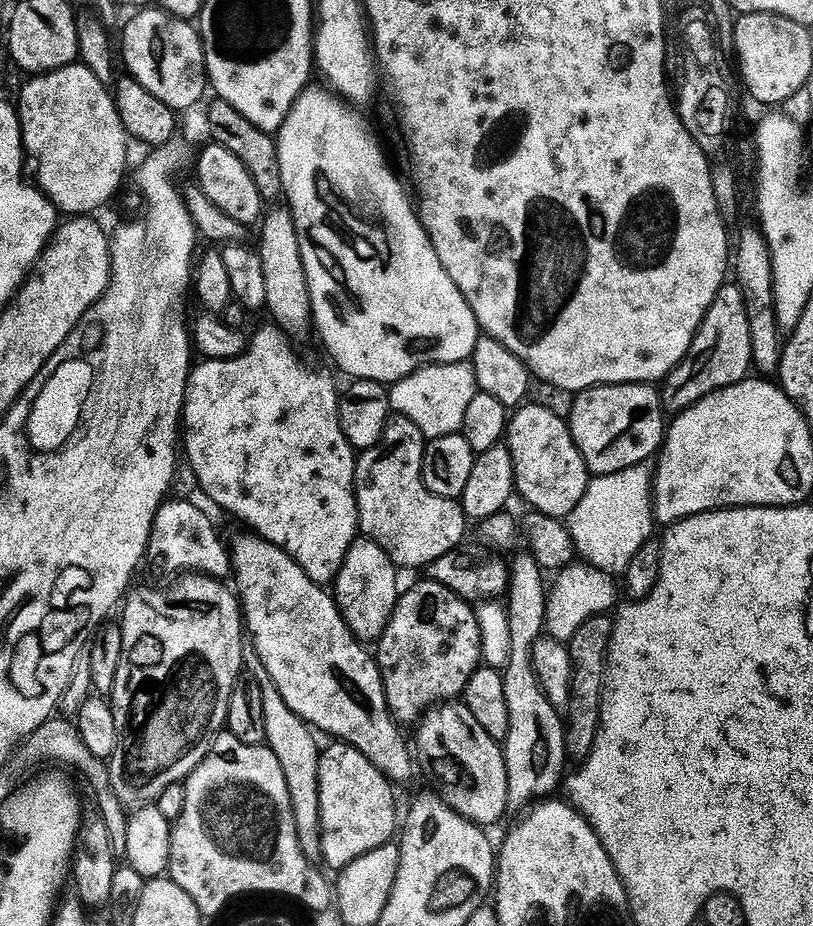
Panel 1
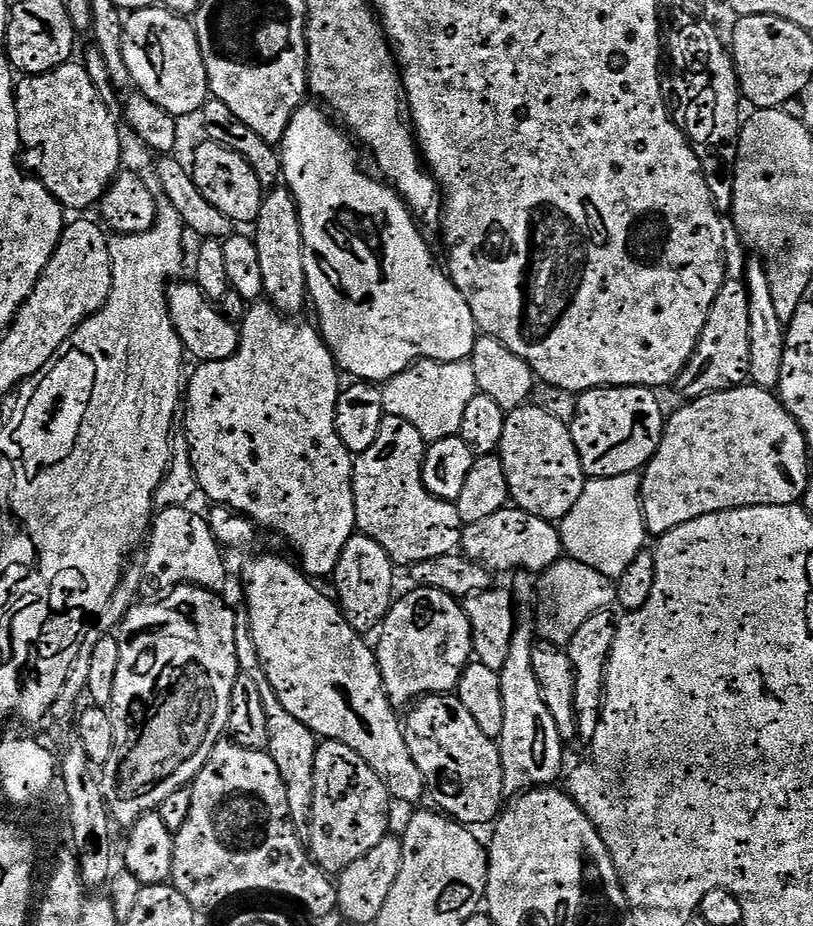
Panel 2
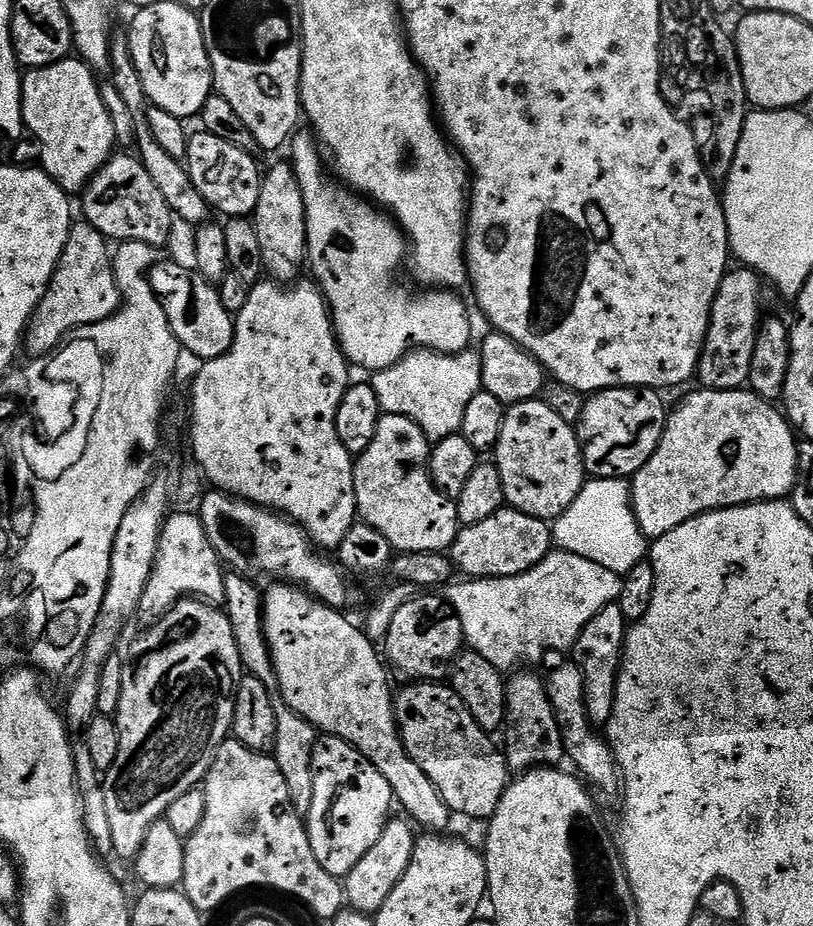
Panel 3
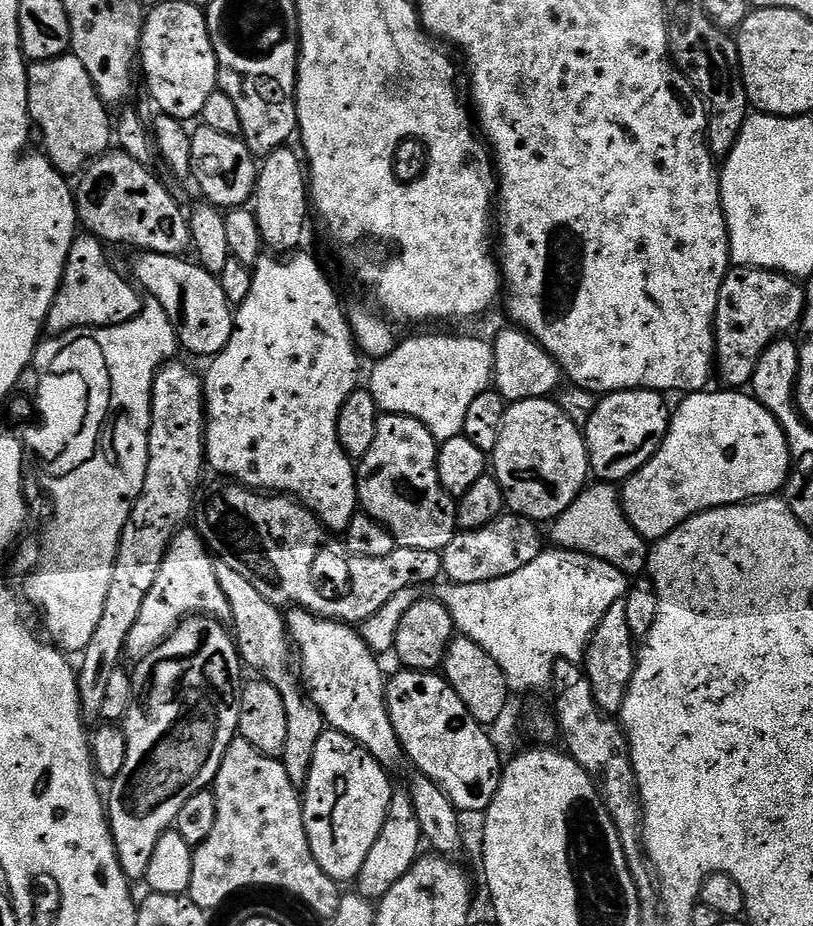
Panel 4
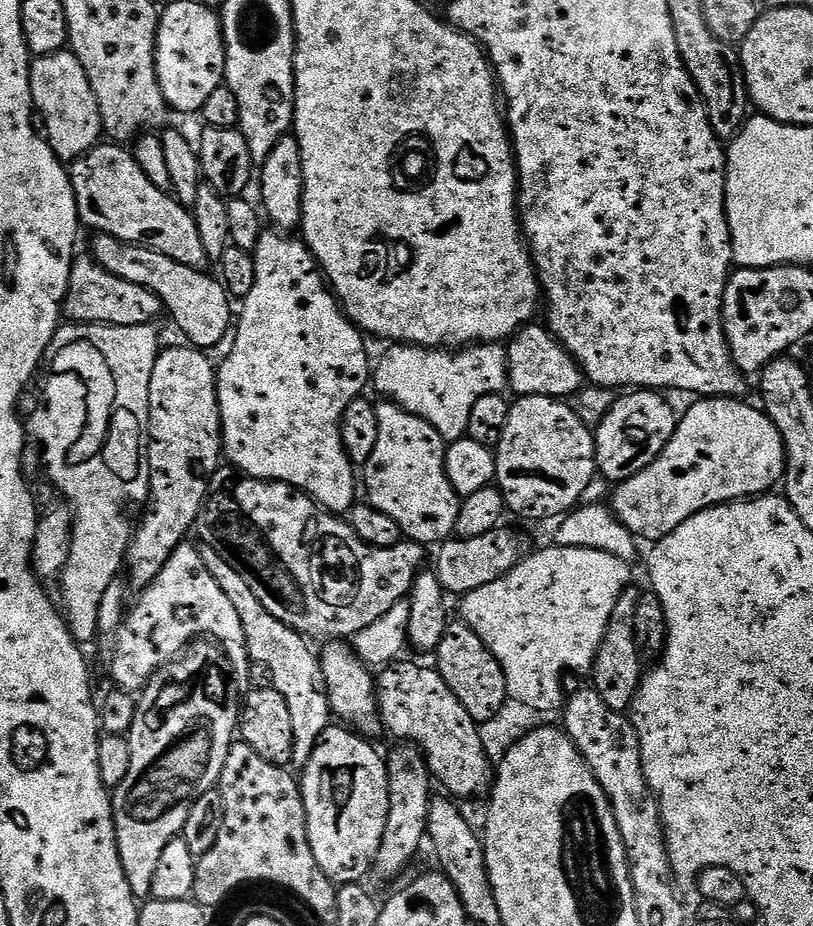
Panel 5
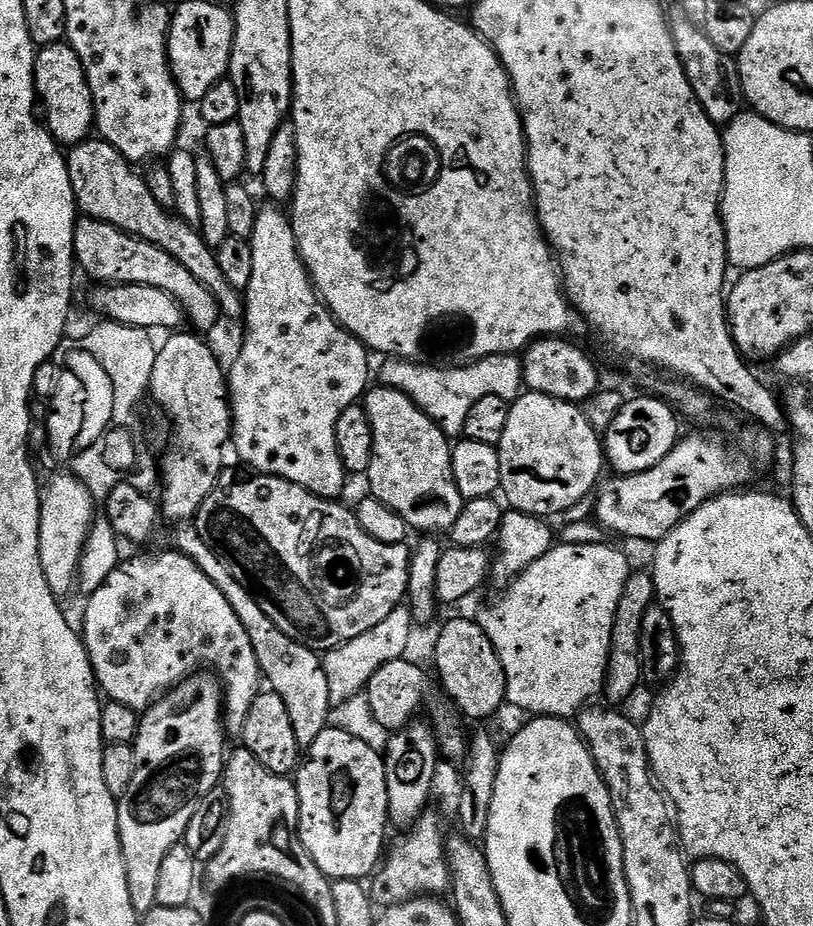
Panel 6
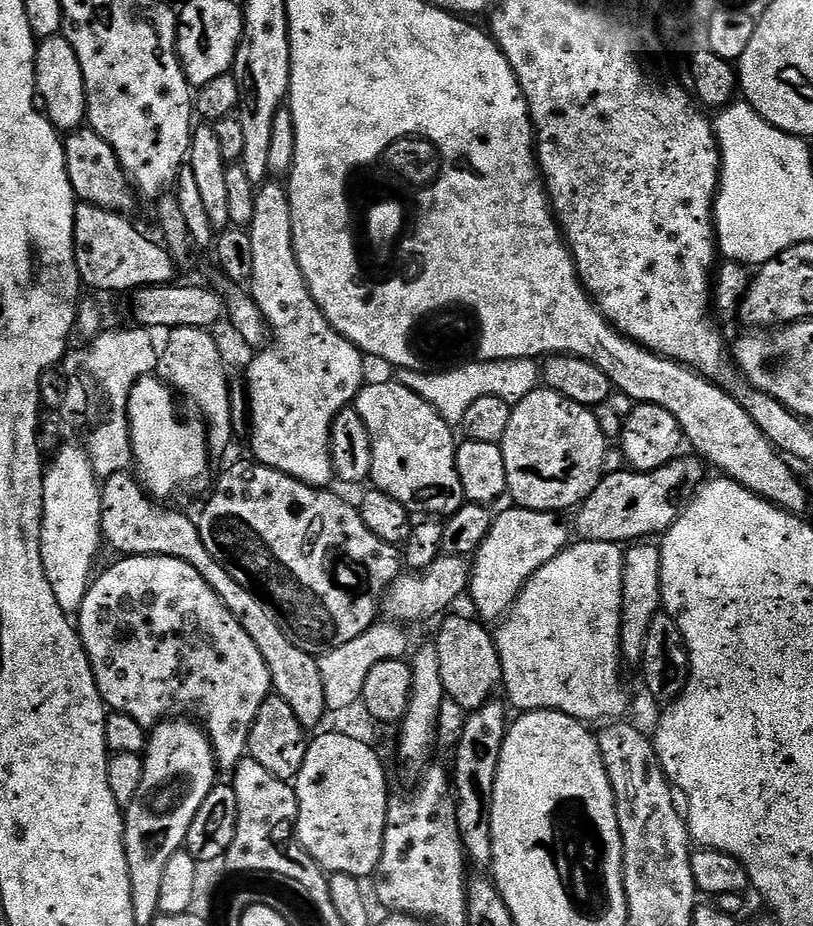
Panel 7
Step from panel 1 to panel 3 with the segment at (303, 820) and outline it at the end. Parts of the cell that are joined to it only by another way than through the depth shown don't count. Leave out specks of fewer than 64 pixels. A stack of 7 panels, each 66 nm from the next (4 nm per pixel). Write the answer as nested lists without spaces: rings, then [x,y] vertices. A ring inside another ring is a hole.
[[[229,571],[224,577],[226,594],[223,607],[228,613],[228,621],[234,630],[234,642],[238,646],[241,669],[247,675],[257,676],[270,690],[270,702],[274,702],[274,716],[278,718],[278,734],[271,755],[278,762],[278,770],[282,770],[282,778],[286,778],[286,790],[290,790],[290,802],[294,810],[301,816],[307,817],[310,802],[314,798],[314,774],[312,759],[314,746],[318,739],[318,730],[310,722],[306,722],[284,701],[278,686],[276,671],[272,665],[272,655],[264,637],[264,602],[261,589],[256,589],[251,579],[240,575],[239,572]]]

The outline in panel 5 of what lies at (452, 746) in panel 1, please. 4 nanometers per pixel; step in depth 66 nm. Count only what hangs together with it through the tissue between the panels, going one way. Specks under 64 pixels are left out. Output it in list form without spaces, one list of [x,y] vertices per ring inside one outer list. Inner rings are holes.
[[[402,661],[387,665],[376,678],[377,713],[383,729],[397,740],[420,748],[429,773],[446,786],[449,795],[460,800],[487,795],[494,783],[494,764],[480,740],[479,724],[464,709],[437,669]]]

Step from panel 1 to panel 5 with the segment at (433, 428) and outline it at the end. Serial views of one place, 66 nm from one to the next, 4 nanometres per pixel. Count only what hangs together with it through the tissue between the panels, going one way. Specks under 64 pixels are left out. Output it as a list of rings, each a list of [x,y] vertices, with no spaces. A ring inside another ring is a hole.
[[[477,342],[471,346],[461,347],[459,350],[441,350],[439,348],[421,348],[410,344],[393,343],[380,356],[380,361],[375,361],[374,371],[370,376],[370,384],[374,389],[377,388],[381,392],[385,401],[391,402],[399,406],[402,410],[406,410],[410,414],[414,414],[418,418],[422,418],[426,422],[430,422],[430,426],[434,426],[434,430],[438,430],[438,434],[445,442],[453,442],[467,437],[468,423],[470,422],[470,410],[474,410],[474,402],[478,402],[478,398],[486,398],[486,394],[494,394],[495,392],[503,393],[509,387],[508,380],[508,354],[505,345],[500,342]]]

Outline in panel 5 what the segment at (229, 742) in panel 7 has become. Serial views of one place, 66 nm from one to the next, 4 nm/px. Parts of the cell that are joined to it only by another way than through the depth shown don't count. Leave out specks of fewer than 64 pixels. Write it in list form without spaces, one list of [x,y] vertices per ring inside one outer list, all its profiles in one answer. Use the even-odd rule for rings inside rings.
[[[185,542],[178,545],[174,554],[170,554],[166,566],[162,566],[162,574],[158,574],[158,578],[154,578],[154,582],[150,582],[137,596],[140,597],[137,598],[136,605],[125,614],[121,624],[120,611],[124,608],[124,592],[119,588],[119,583],[113,582],[109,586],[100,603],[99,631],[103,635],[104,632],[108,636],[113,635],[108,640],[108,668],[112,671],[111,683],[115,687],[133,694],[139,693],[157,670],[163,668],[165,664],[172,663],[193,640],[201,638],[207,638],[223,648],[231,675],[237,681],[247,678],[250,661],[246,646],[246,630],[242,630],[238,610],[234,610],[230,598],[222,594],[222,586],[218,586],[218,582],[214,582],[214,574],[206,570],[206,562],[202,562],[202,554],[195,543],[192,545],[191,542]]]

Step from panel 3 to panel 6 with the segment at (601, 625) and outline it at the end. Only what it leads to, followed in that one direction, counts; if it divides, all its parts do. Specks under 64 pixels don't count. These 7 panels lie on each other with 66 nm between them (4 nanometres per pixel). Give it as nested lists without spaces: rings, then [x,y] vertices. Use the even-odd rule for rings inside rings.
[[[633,571],[622,590],[622,598],[618,598],[618,614],[614,614],[614,630],[610,638],[610,658],[604,679],[603,699],[612,706],[624,706],[642,684],[642,662],[640,647],[642,646],[642,617],[656,600],[656,587],[652,581],[651,571]]]

